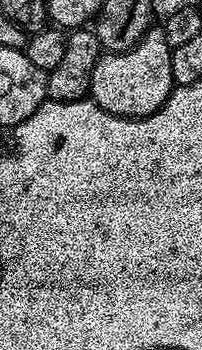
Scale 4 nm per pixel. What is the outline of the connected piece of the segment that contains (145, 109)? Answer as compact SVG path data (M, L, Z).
M152 27L131 49L123 53L104 52L97 67L93 67L90 100L97 102L105 111L118 117L147 117L153 111L162 109L165 99L170 95L175 80L171 66L171 48L165 39L162 28Z

